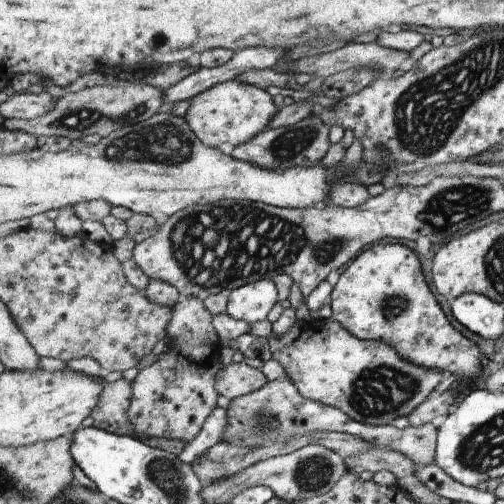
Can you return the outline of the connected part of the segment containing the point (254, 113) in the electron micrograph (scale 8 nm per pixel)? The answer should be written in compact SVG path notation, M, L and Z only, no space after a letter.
M237 79L218 84L207 92L196 96L192 99L191 106L185 116L196 135L207 146L219 148L226 142L237 147L254 141L270 128L279 112L276 98L272 94L268 94L268 90Z

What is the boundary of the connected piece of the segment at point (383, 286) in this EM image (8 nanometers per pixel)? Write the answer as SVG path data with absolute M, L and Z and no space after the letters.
M396 242L374 244L364 250L342 272L328 298L332 312L330 320L338 322L355 338L392 346L402 359L427 369L437 369L445 376L456 374L458 381L470 387L474 379L485 378L486 368L478 359L481 351L448 322L426 283L416 255L408 246Z

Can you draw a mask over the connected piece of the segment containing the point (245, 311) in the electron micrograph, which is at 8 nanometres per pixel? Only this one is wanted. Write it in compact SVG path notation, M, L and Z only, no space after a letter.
M272 279L257 281L230 294L228 313L234 319L247 321L254 326L266 321L280 302L278 286Z

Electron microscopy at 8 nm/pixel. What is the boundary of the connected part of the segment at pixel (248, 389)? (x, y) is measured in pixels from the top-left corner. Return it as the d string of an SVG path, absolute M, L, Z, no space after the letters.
M245 362L225 366L219 380L219 392L231 401L256 393L269 384L261 369Z

